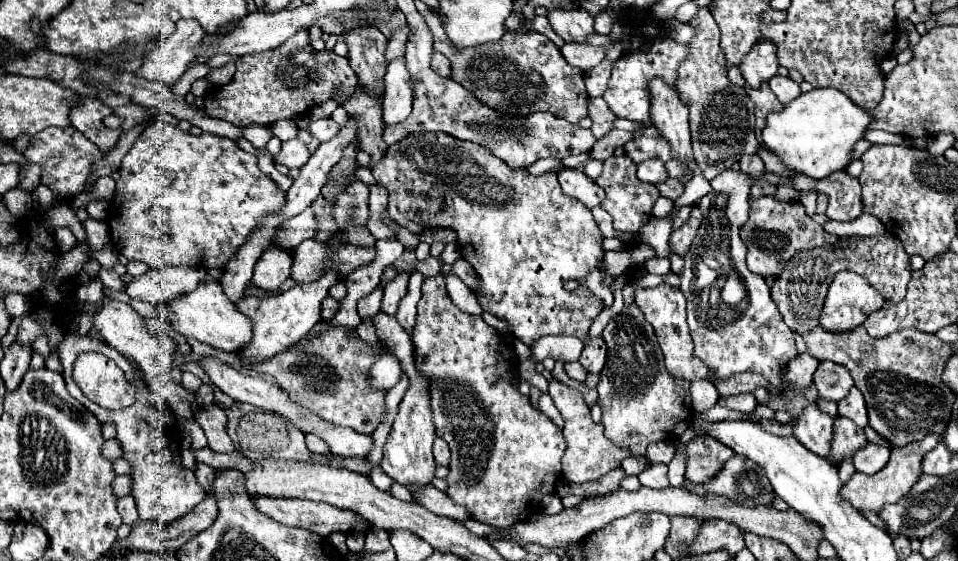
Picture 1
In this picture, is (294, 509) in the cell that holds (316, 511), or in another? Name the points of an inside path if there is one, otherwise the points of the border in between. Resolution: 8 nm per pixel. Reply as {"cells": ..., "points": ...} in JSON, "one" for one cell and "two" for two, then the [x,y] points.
{"cells":"one","points":[[305,508]]}

